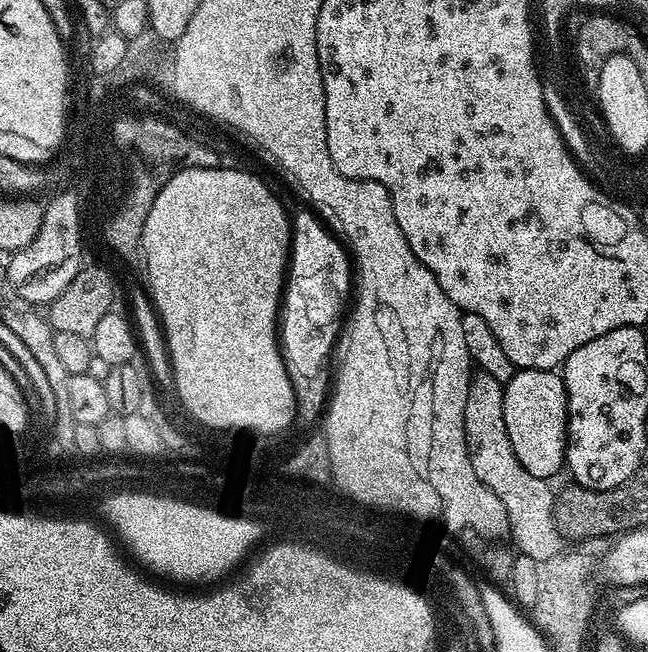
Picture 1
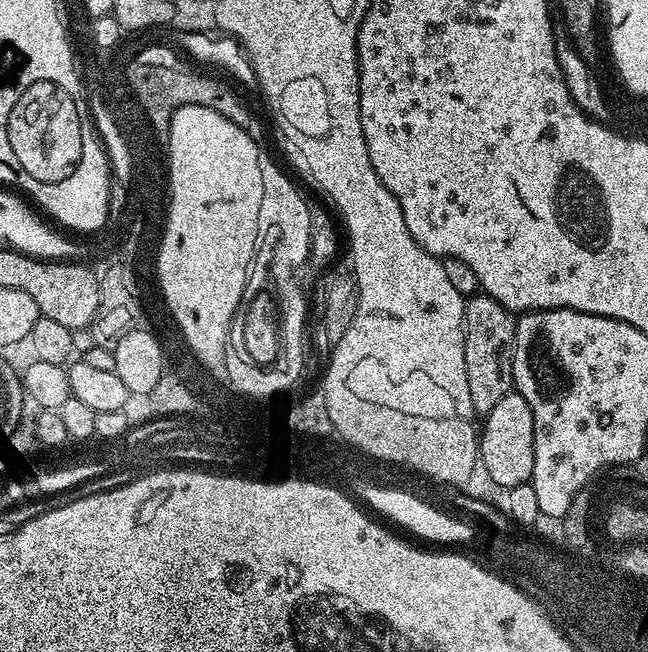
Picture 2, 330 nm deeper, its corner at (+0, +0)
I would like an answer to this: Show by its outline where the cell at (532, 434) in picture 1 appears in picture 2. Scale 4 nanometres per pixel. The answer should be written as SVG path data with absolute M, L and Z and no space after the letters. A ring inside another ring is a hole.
M511 391L500 402L491 415L483 417L482 427L478 432L480 442L479 463L482 472L489 476L495 486L500 490L511 490L516 486L529 483L534 470L534 414L530 414L526 398L518 391ZM501 412L521 412L524 424L520 420L512 421L510 417L503 416Z

